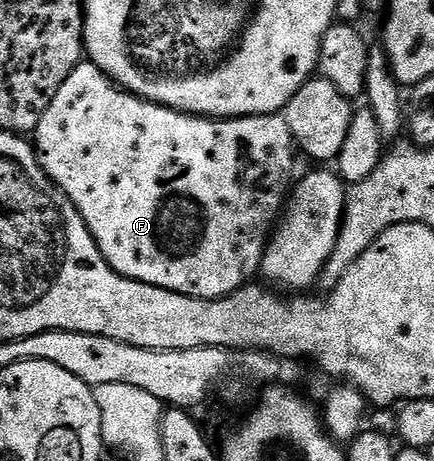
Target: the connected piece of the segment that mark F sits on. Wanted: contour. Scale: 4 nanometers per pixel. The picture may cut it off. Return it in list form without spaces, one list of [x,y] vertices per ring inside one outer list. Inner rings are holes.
[[[83,59],[74,68],[72,75],[64,79],[60,91],[56,91],[56,99],[48,103],[48,111],[44,111],[40,123],[33,131],[32,144],[46,176],[60,187],[60,191],[64,191],[64,195],[76,207],[92,239],[96,239],[96,247],[100,247],[106,262],[121,277],[127,277],[152,287],[167,289],[180,295],[199,297],[205,301],[214,301],[218,297],[229,297],[231,293],[247,284],[253,278],[250,277],[253,273],[259,272],[262,254],[266,252],[272,230],[287,204],[292,182],[295,180],[294,153],[296,154],[296,146],[285,116],[269,113],[263,117],[211,119],[195,117],[188,113],[177,113],[175,109],[165,109],[163,105],[154,105],[150,101],[134,97],[126,90],[118,88],[109,77],[104,75],[104,71],[100,71],[100,67],[96,67],[88,59]]]

